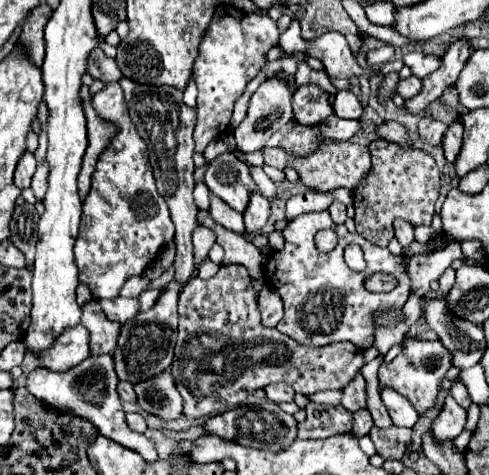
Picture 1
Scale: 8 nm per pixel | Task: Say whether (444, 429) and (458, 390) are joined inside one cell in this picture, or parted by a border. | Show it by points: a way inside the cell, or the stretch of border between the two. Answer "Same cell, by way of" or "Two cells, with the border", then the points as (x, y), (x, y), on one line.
Two cells, with the border (450, 395), (454, 397), (454, 400), (456, 400), (458, 404), (461, 404), (465, 409), (467, 409)

